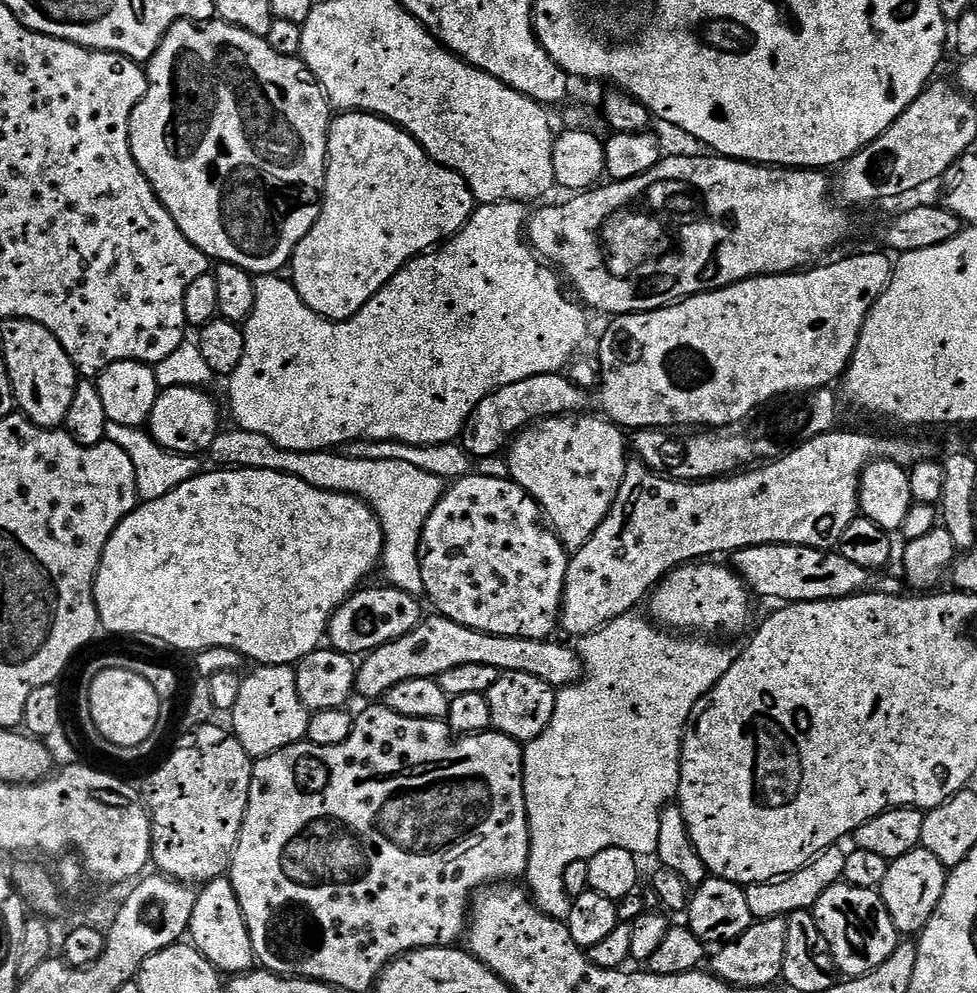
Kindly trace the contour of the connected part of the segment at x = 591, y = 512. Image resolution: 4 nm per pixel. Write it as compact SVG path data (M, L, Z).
M600 414L576 415L549 416L529 424L506 452L509 477L532 495L552 531L572 554L586 546L594 530L602 526L629 466L624 460L626 436L617 425Z

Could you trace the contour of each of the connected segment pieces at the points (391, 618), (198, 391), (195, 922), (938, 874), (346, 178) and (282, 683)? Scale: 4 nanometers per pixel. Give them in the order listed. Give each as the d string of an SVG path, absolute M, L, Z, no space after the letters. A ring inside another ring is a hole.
M391 586L384 588L361 587L352 593L342 606L330 618L326 633L327 643L335 652L341 652L353 658L363 657L378 646L386 646L414 630L420 625L421 601Z
M174 386L161 391L160 397L154 402L154 410L150 414L146 425L146 431L158 446L162 446L171 452L181 452L187 456L193 454L207 453L211 449L212 443L222 431L220 425L220 408L216 405L216 400L212 396L207 396L204 388L191 388L190 386Z
M231 879L210 880L197 891L188 936L192 947L197 948L221 974L243 974L257 967L254 942L250 942L250 930L246 930L246 918Z
M916 848L910 854L902 854L902 858L891 861L886 870L886 878L882 878L878 889L884 899L886 910L894 922L897 932L919 934L923 932L926 922L934 914L938 902L944 893L946 869L934 854L924 848Z
M345 111L337 116L340 117L337 120L335 117L328 129L328 169L324 179L324 204L320 207L318 222L314 222L310 234L306 234L302 242L298 242L290 261L290 279L298 290L302 302L306 302L306 306L314 310L314 314L334 321L349 320L354 314L358 314L358 310L362 310L362 306L366 306L366 302L370 302L370 298L374 298L378 290L387 286L404 265L409 264L415 256L421 256L422 253L435 249L445 240L456 235L474 211L474 197L468 183L454 170L432 159L428 151L409 132L401 130L397 124L393 124L391 120L385 120L383 116L373 116L366 112Z
M266 664L253 667L253 672L242 679L242 690L238 690L238 702L234 702L230 713L231 731L242 742L242 750L253 758L269 756L278 750L282 750L291 744L299 744L308 735L309 711L298 698L298 682L296 681L296 669L290 664Z

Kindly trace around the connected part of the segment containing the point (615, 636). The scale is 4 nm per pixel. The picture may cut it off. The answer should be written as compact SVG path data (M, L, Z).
M635 611L625 616L614 618L606 622L589 636L579 637L578 651L582 675L574 684L568 684L556 693L554 718L550 718L550 726L542 730L538 738L527 741L524 750L524 797L526 798L526 814L528 815L528 829L530 830L530 858L526 873L527 891L530 899L537 908L555 920L567 921L572 901L563 886L563 875L570 862L579 859L589 861L594 854L607 848L630 850L637 858L655 857L658 850L658 822L662 810L669 807L677 799L680 790L680 747L684 741L684 728L688 724L690 714L698 701L704 699L712 688L730 670L730 666L737 658L737 649L727 648L727 643L713 642L708 638L695 638L690 634L673 634L652 623L646 616L636 616Z

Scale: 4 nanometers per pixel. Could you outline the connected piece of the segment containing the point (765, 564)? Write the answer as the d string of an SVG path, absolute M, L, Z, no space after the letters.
M763 544L731 553L731 567L748 587L749 593L789 604L815 600L841 600L863 593L869 587L869 569L842 558L839 550L811 548L801 544Z

